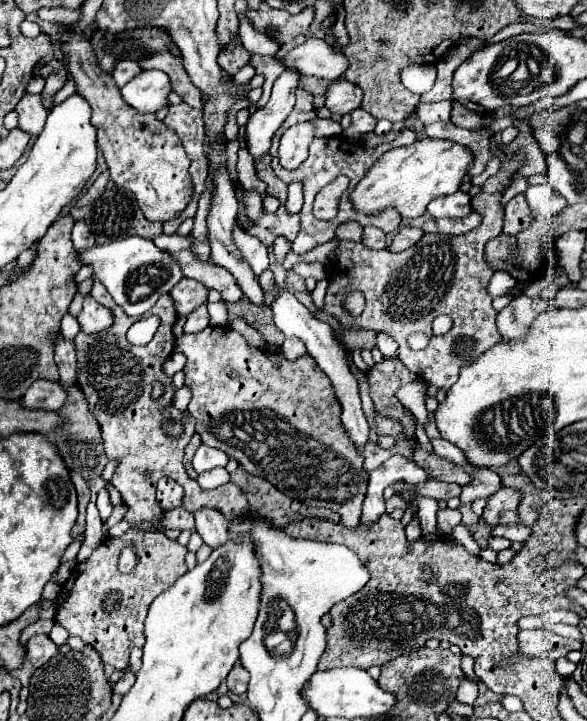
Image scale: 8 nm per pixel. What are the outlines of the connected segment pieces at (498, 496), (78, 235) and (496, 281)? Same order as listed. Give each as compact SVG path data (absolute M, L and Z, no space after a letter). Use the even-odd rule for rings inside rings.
M502 486L498 492L494 492L488 498L488 504L484 508L482 518L488 524L516 524L518 516L518 504L522 502L522 492L516 488Z
M76 222L74 224L74 230L72 230L72 242L74 242L74 248L76 250L86 250L88 246L94 246L94 238L88 230L88 226L84 226L84 222Z
M496 270L492 280L490 280L490 294L492 296L500 296L504 292L510 292L512 296L516 296L516 280L510 276L510 272L506 270Z

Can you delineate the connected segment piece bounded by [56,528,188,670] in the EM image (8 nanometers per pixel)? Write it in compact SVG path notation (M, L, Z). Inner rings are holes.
M130 528L120 538L104 540L88 560L78 562L72 568L70 578L62 586L58 596L56 620L70 632L70 636L82 638L94 646L104 664L112 664L116 670L126 670L130 664L130 652L136 646L144 646L144 618L152 600L168 590L182 574L186 574L186 548L176 540L168 540L162 532L138 532ZM124 544L136 544L140 558L138 566L130 574L120 574L116 568L120 548Z

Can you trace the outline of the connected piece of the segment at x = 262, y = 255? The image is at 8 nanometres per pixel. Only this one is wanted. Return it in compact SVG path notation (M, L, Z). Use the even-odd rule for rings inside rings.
M236 218L236 222L234 222L232 240L234 240L236 248L240 250L242 258L250 264L252 272L254 272L256 276L260 276L260 274L268 268L268 250L266 250L266 246L262 246L262 242L260 242L258 238L250 236L250 234L242 228L240 218Z

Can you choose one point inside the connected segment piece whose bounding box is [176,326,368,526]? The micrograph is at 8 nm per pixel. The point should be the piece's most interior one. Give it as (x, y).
(241, 395)

